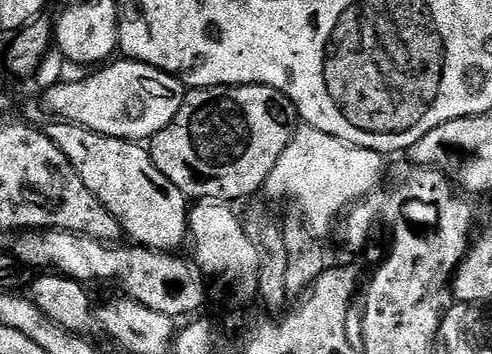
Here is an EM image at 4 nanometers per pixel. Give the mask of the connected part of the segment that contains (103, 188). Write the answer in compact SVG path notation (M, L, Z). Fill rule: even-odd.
M54 120L49 124L53 125L44 126L43 132L59 147L59 151L63 151L63 155L67 155L79 179L87 183L87 191L91 191L91 195L95 195L95 199L99 199L99 203L107 207L107 211L121 224L124 236L130 242L158 251L177 251L184 241L186 244L189 237L190 202L183 191L179 191L175 183L168 181L159 167L155 167L153 156L144 144L99 135L87 127L73 125L69 121Z

